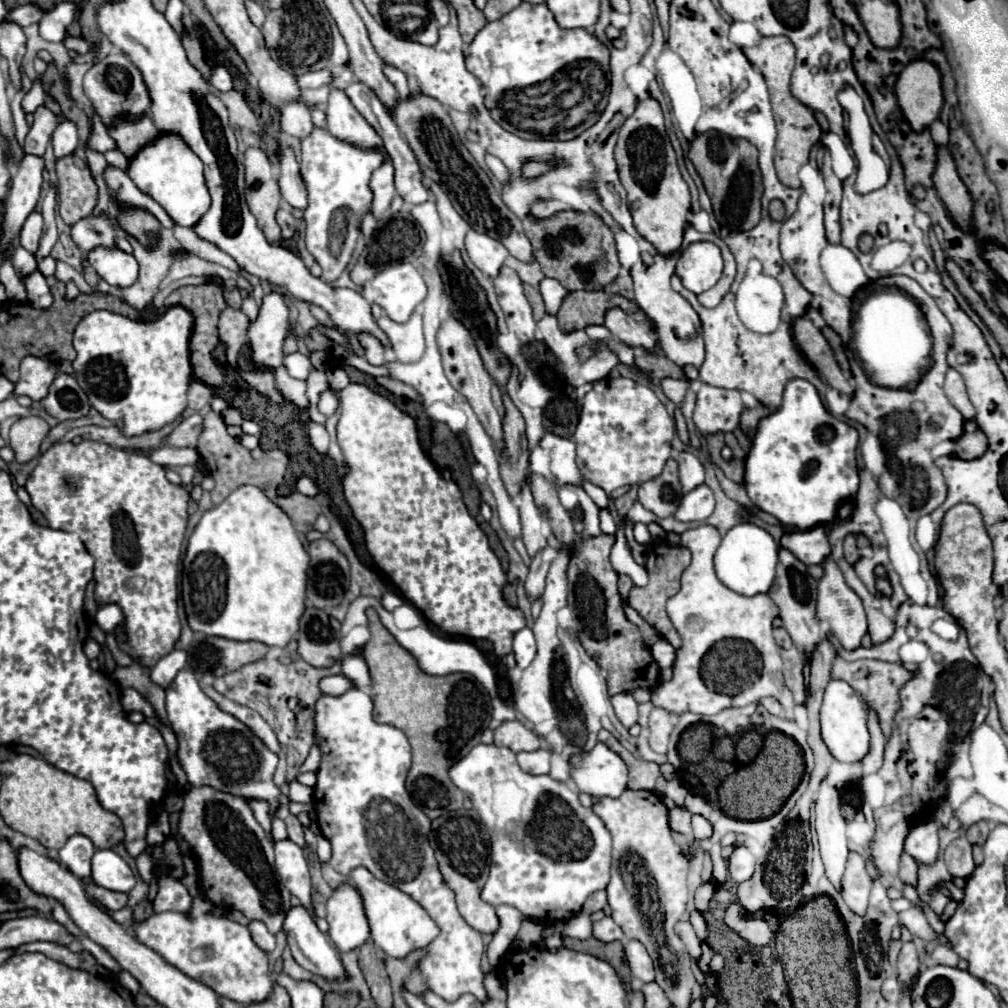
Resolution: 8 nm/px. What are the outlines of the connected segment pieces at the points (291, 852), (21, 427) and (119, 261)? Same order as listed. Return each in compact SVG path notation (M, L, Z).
M291 840L275 842L275 868L285 888L299 898L301 906L307 908L311 916L315 916L311 902L311 878L303 850Z
M37 416L19 418L11 426L11 436L9 436L9 446L15 452L15 460L21 464L33 460L39 454L39 446L47 434L49 426L43 418Z
M93 248L87 254L95 272L111 286L131 286L137 280L137 260L119 248Z

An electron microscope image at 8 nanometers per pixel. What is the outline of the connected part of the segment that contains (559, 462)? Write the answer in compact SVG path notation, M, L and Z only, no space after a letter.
M545 432L541 436L539 446L549 452L551 472L561 486L563 484L575 484L575 486L581 484L583 476L575 464L575 442L573 440Z

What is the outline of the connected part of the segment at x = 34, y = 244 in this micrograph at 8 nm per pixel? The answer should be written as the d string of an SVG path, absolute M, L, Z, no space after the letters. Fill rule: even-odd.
M33 212L33 214L25 220L25 224L23 224L23 228L21 228L21 238L19 238L21 246L23 246L25 250L29 250L31 254L35 254L37 248L39 248L41 232L43 232L43 218L41 218L39 212Z

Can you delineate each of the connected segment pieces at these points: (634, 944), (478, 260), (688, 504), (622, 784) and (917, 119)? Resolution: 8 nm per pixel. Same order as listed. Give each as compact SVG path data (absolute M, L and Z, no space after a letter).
M627 940L625 942L625 956L631 968L631 974L643 982L653 982L655 980L655 972L653 972L653 960L647 954L647 950L643 948L641 942L637 940Z
M475 230L467 232L465 246L467 246L467 252L469 252L473 264L479 270L483 270L485 274L489 274L491 278L495 278L499 274L499 268L503 266L505 258L509 256L507 248L503 248L503 244L499 244L499 240L493 240L491 236L479 234Z
M703 484L703 486L697 486L695 490L687 492L681 498L681 504L675 512L675 518L681 522L701 522L711 516L713 508L715 508L713 492Z
M597 742L593 750L571 756L571 780L593 798L615 798L627 788L627 766L619 754Z
M915 60L903 68L895 84L899 108L913 130L923 130L939 116L943 106L941 74L935 64Z

